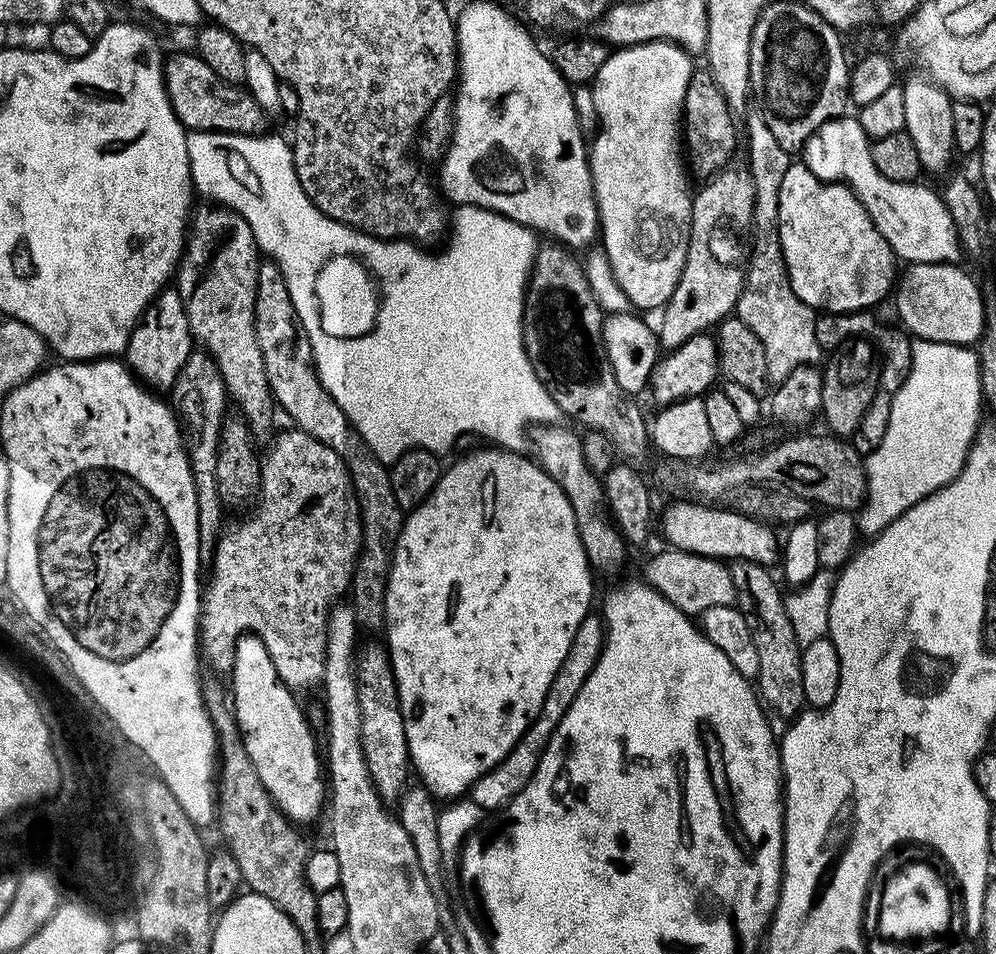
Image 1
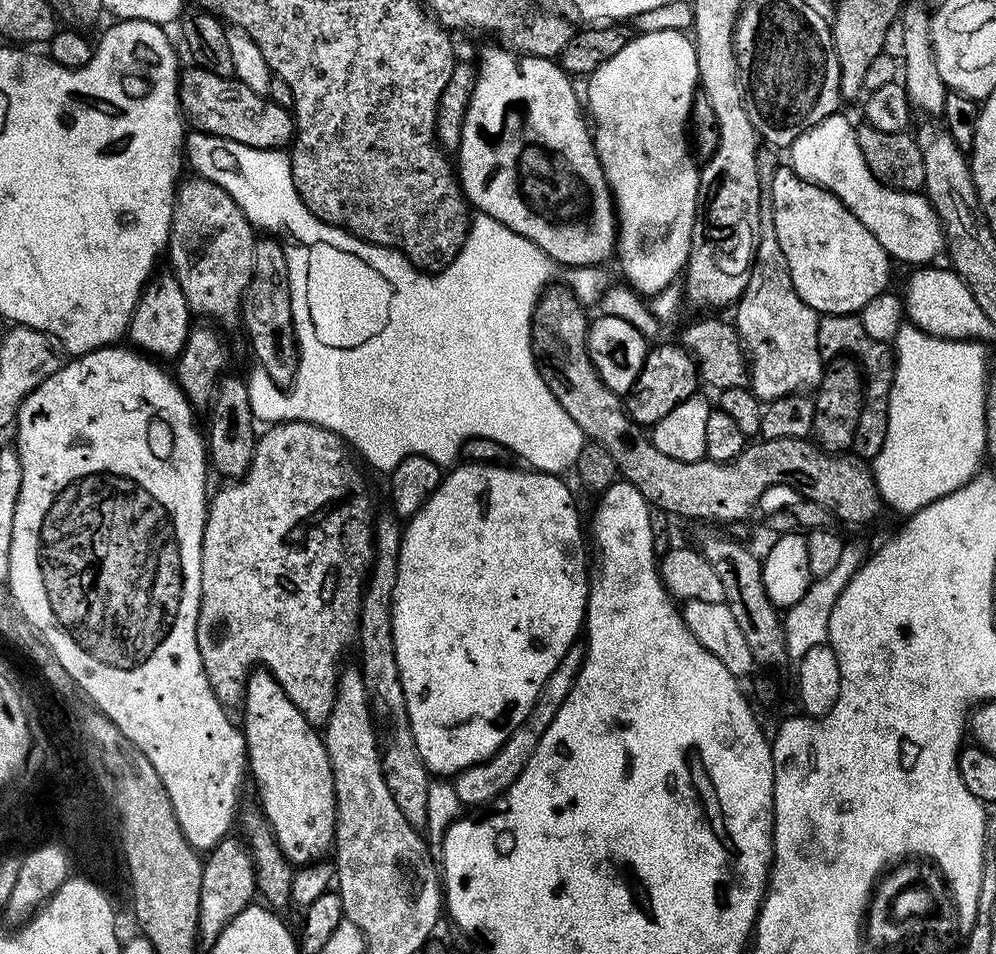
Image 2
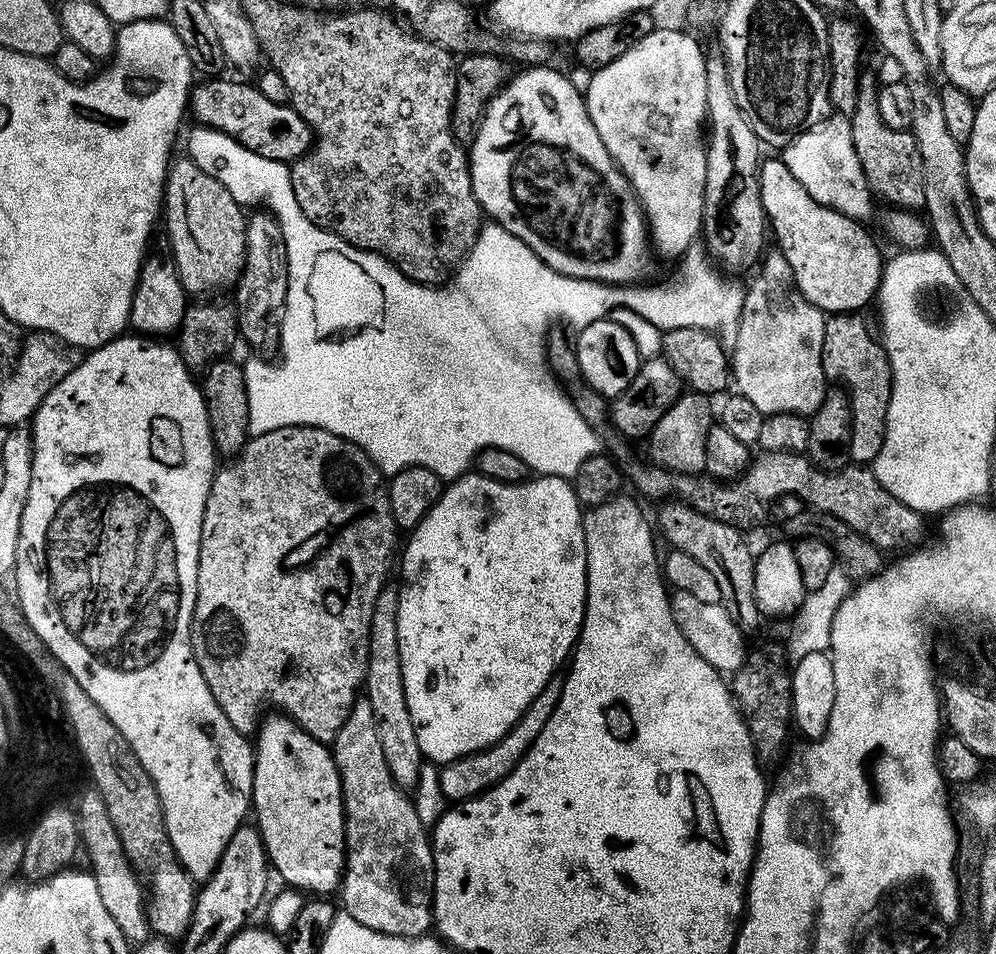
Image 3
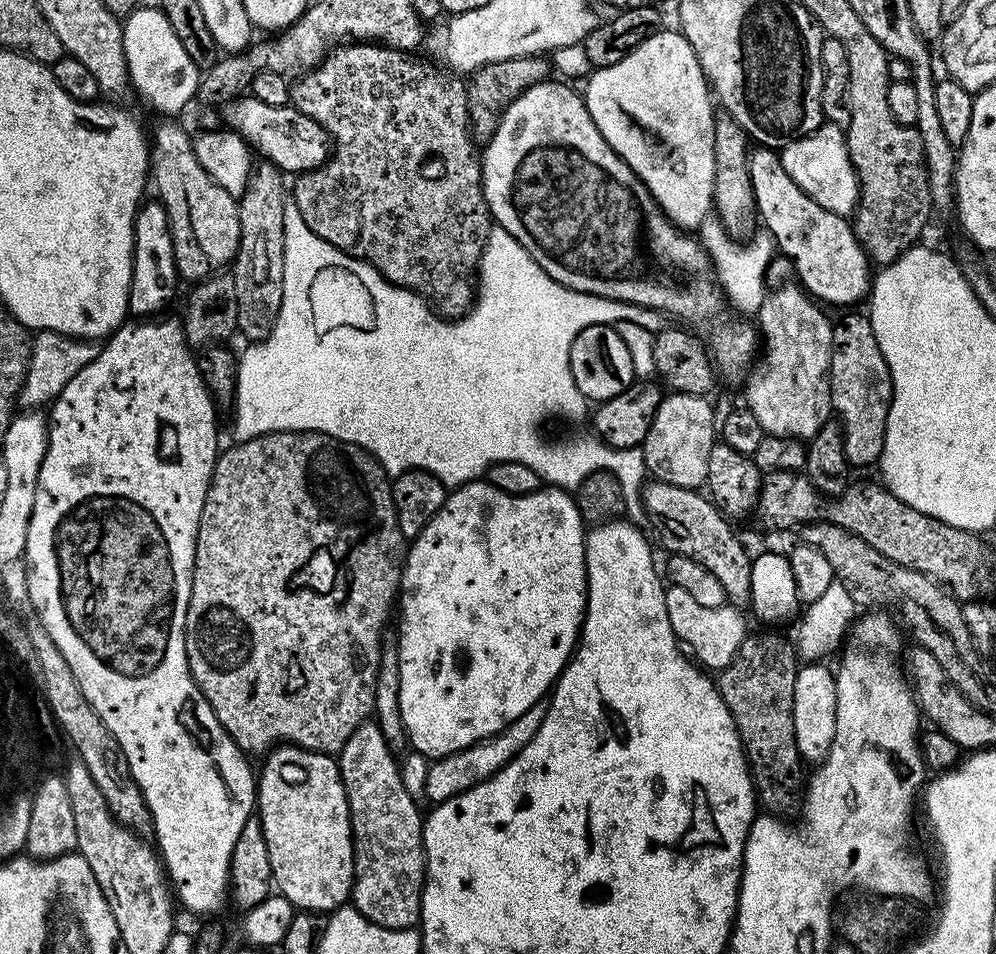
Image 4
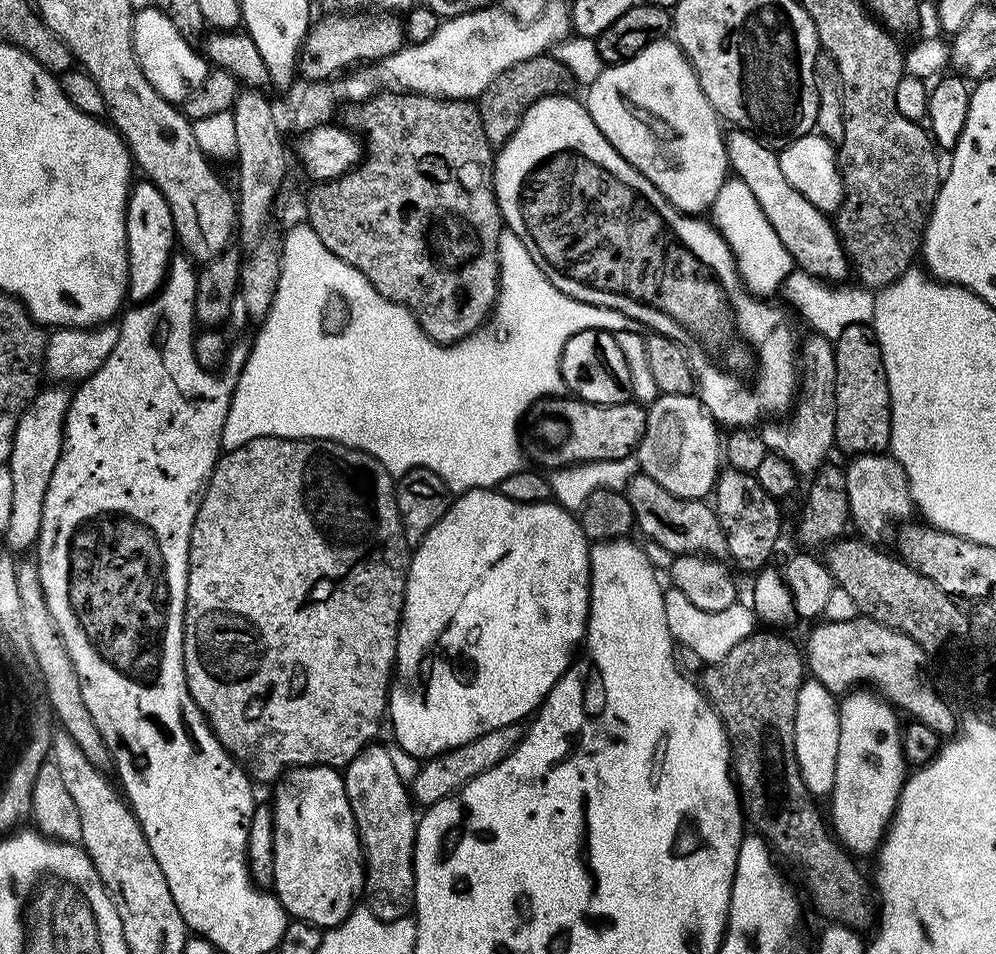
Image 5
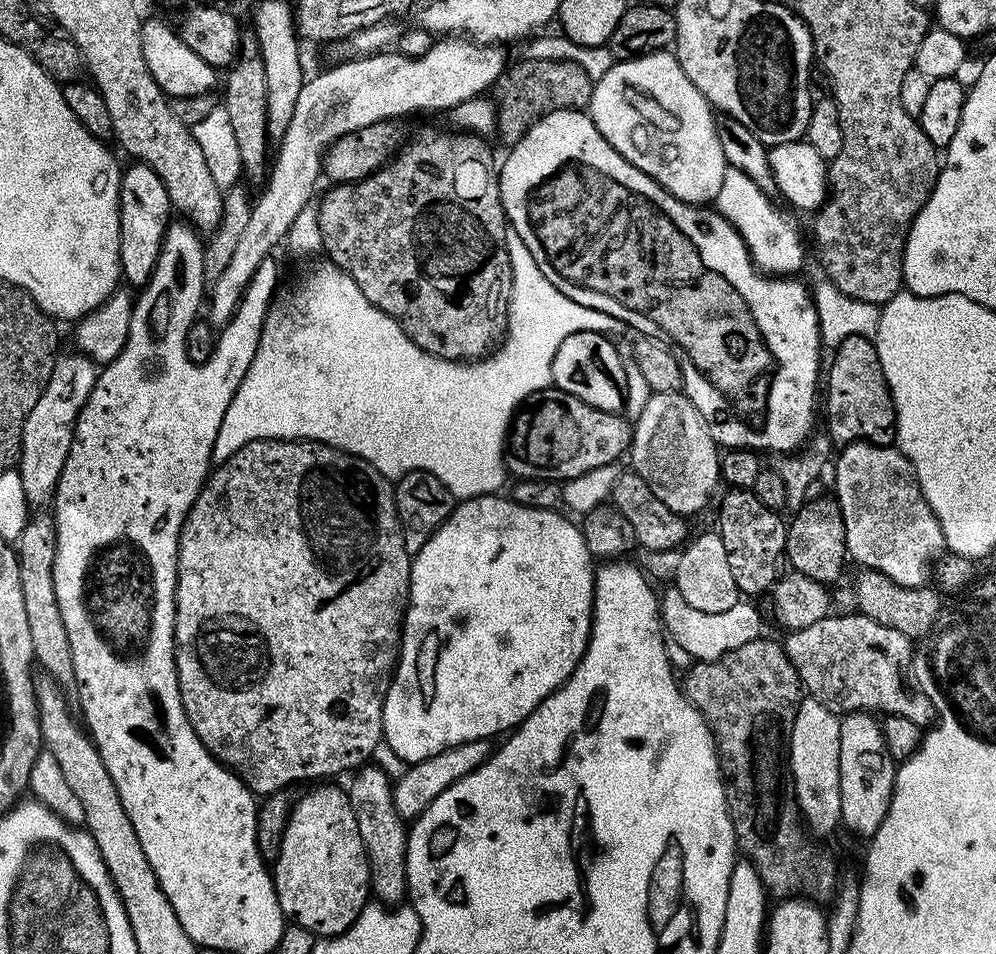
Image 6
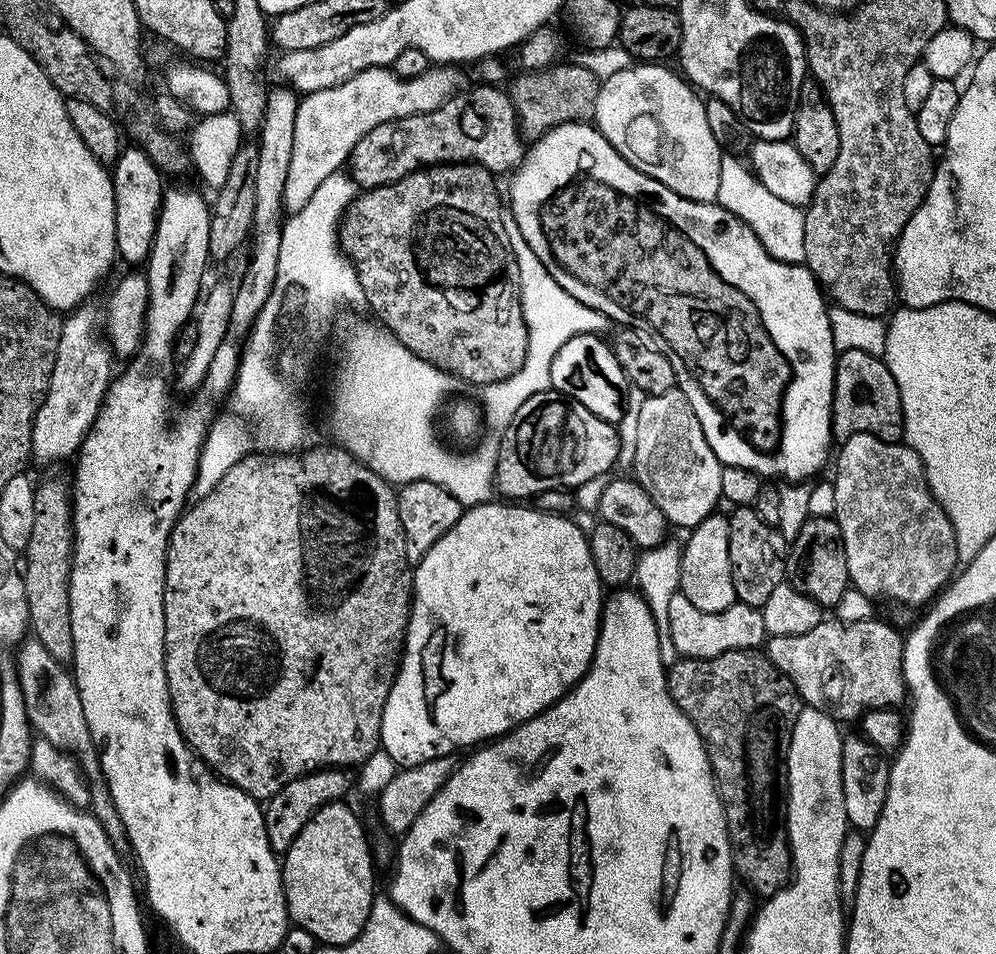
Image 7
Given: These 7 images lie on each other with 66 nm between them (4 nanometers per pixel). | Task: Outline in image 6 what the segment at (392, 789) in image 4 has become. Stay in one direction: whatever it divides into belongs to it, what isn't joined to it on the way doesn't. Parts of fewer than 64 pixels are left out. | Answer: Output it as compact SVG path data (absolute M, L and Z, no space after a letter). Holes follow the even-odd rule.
M361 767L351 777L352 785L347 785L346 791L350 806L354 810L354 818L358 818L358 834L362 834L362 842L368 855L368 869L372 875L371 895L381 904L396 906L408 894L406 882L408 828L398 810L394 810L393 781L390 776L388 780L387 774L382 769L372 767Z

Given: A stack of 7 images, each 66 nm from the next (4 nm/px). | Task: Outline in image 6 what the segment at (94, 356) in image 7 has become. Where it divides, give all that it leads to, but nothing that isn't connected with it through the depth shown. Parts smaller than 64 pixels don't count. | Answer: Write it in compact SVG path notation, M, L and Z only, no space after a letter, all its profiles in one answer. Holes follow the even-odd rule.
M83 354L61 355L50 374L50 382L42 390L34 410L24 419L18 471L22 480L22 490L26 492L29 505L53 503L56 483L62 474L66 454L70 454L70 442L76 429L76 419L82 406L88 401L90 390L98 375L97 365Z

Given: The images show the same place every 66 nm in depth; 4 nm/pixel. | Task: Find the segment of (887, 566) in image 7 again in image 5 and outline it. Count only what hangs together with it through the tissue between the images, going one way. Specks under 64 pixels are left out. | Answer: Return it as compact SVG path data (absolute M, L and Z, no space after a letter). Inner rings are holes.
M868 452L865 456L853 456L847 461L844 468L844 477L846 478L846 494L848 495L848 515L851 523L856 524L856 528L861 537L868 542L879 542L888 532L888 527L895 520L904 522L909 519L908 515L913 515L914 505L912 495L908 489L908 479L902 470L902 466L890 454L881 454L879 452Z

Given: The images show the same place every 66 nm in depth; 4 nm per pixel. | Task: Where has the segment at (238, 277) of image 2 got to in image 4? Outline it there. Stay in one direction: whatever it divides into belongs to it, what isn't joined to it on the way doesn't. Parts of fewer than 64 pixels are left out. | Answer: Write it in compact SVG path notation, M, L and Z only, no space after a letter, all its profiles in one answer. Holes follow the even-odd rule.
M175 119L161 120L152 136L150 132L150 176L170 222L179 279L199 282L223 273L235 261L240 245L240 206L237 197L206 174L187 130L175 124Z

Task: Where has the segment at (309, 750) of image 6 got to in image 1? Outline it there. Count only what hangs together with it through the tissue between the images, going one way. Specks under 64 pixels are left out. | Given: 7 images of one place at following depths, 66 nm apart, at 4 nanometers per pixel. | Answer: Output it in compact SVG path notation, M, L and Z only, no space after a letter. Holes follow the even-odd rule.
M291 430L292 432L280 432L276 436L276 441L268 448L268 453L263 453L262 463L260 465L260 486L258 489L258 499L255 501L256 509L252 512L252 517L249 520L244 520L241 524L232 524L223 529L220 534L220 539L216 541L216 546L212 554L212 559L210 561L210 567L212 567L212 577L208 580L208 586L206 582L206 587L202 592L202 607L200 610L200 627L198 629L198 644L202 651L203 659L216 672L224 672L224 674L231 673L232 663L234 662L234 654L236 653L236 643L240 640L241 636L245 634L255 634L260 637L260 641L266 646L266 650L270 654L270 658L274 662L274 666L278 670L278 674L282 678L282 682L287 688L293 690L299 690L299 688L312 688L321 683L324 678L324 662L328 654L328 626L330 623L330 617L328 617L328 611L332 608L332 603L339 598L340 595L345 595L346 589L351 585L352 582L352 572L356 568L356 560L360 556L360 507L356 501L356 493L352 491L352 481L348 478L348 470L345 468L344 463L340 461L340 455L333 450L330 446L326 446L322 442L318 442L310 434L301 432L299 430Z

